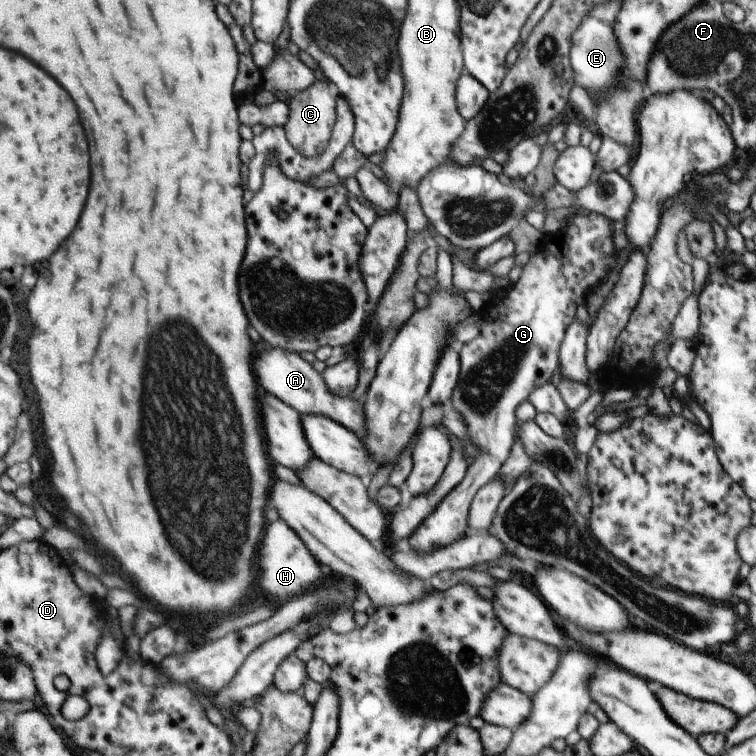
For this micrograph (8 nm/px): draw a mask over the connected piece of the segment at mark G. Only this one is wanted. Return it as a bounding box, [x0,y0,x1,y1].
[409,207,620,555]

